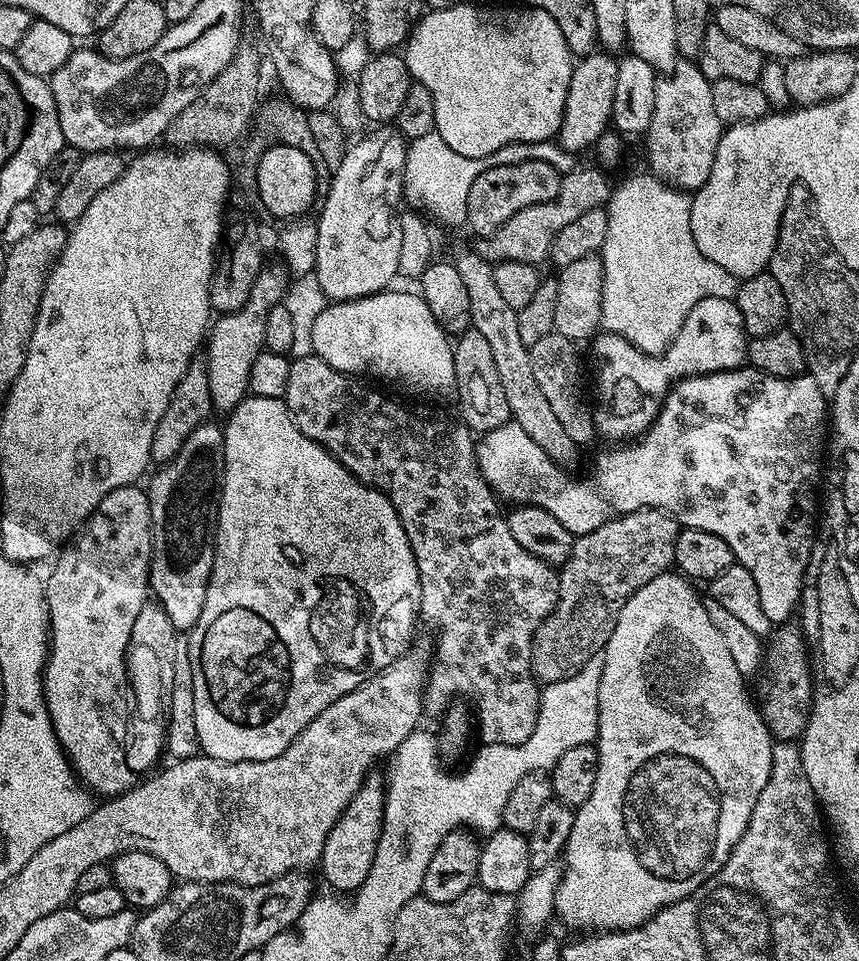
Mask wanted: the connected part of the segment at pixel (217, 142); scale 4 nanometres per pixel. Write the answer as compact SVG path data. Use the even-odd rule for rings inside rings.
M241 46L236 49L234 58L229 64L201 90L198 98L194 98L194 102L190 102L190 106L186 106L186 110L182 110L182 114L178 114L178 118L174 118L174 122L170 122L170 126L162 137L163 143L168 143L165 145L176 150L197 146L224 150L227 144L234 143L247 128L250 128L262 100L262 95L260 96L260 56L262 60L262 52L259 47L257 48Z

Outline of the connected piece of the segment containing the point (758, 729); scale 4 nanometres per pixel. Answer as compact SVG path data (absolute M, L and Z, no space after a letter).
M669 570L660 576L650 578L646 586L639 588L622 606L614 634L606 642L602 653L602 682L598 682L598 779L590 798L575 809L574 830L570 830L568 845L564 847L560 885L556 891L555 915L568 928L576 930L595 930L596 932L624 932L636 928L652 919L667 904L673 904L694 894L710 879L730 858L732 847L742 838L748 829L758 794L772 773L772 745L774 737L769 732L754 696L748 693L745 676L734 666L734 657L724 644L714 622L710 622L707 603L692 588L683 575Z

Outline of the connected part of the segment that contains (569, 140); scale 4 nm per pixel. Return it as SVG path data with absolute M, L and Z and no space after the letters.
M597 50L590 56L579 57L572 65L572 73L570 74L570 86L568 87L568 93L566 94L566 106L564 107L564 113L562 114L562 126L558 133L558 141L568 152L584 152L591 149L598 142L598 138L602 138L602 134L609 131L612 124L612 107L614 106L614 85L618 83L618 60L615 55L609 54L603 50Z

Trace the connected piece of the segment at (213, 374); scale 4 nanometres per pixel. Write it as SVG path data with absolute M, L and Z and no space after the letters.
M265 266L254 278L254 287L250 289L250 298L238 310L223 313L220 320L211 325L206 336L206 352L208 348L208 381L210 382L210 398L213 409L217 413L231 414L249 395L250 366L254 366L254 358L264 348L266 338L266 318L274 306L282 303L285 292L289 288L290 276L283 267Z

